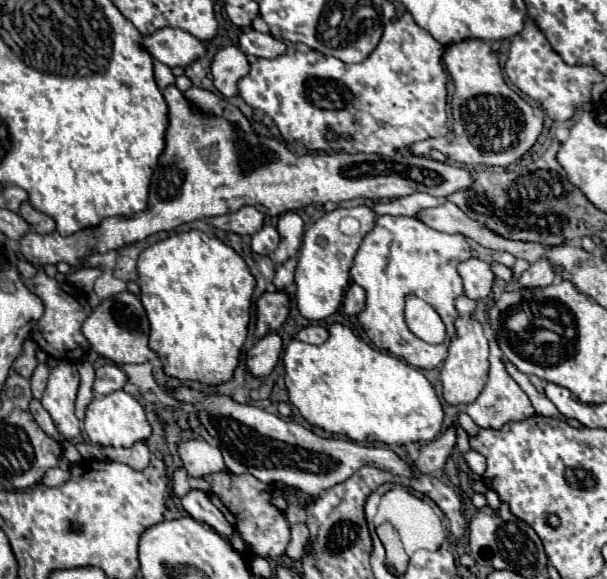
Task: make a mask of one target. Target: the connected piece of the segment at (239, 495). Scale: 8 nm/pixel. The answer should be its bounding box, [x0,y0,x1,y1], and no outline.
[204,470,290,558]

